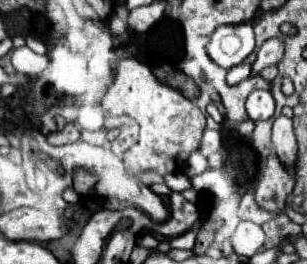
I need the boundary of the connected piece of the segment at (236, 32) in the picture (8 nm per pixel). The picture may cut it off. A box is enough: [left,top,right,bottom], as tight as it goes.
[206,22,255,70]

